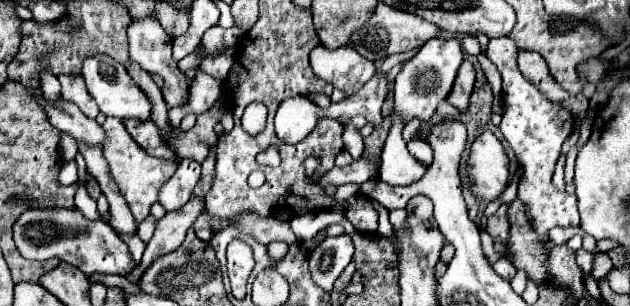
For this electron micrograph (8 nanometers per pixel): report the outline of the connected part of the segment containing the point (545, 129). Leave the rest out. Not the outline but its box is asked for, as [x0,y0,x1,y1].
[486,36,580,234]

